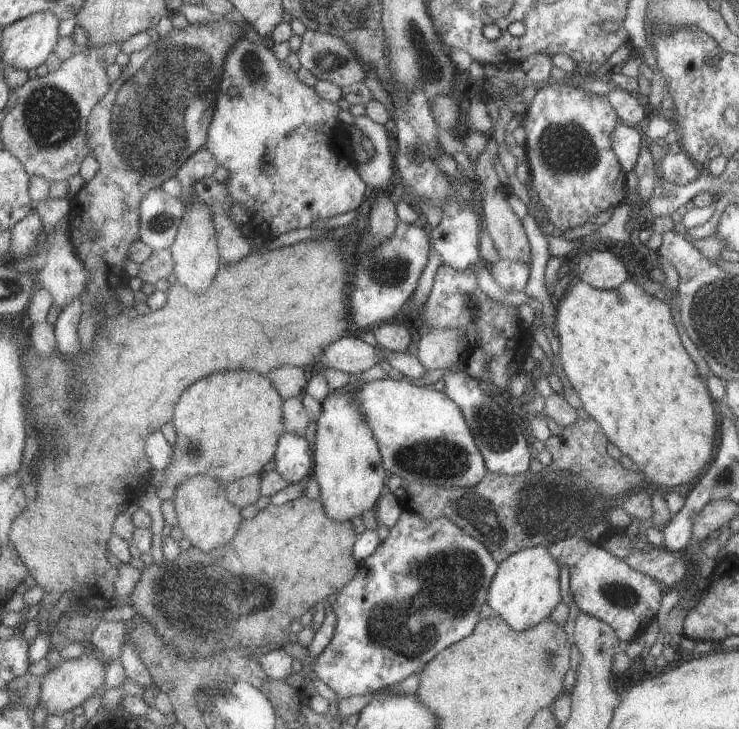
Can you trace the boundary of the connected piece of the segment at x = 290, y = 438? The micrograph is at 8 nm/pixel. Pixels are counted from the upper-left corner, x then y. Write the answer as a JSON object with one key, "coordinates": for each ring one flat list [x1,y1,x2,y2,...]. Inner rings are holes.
{"coordinates":[[286,433,279,444,275,458,276,470,292,483,311,477,315,470,315,450,308,438]]}

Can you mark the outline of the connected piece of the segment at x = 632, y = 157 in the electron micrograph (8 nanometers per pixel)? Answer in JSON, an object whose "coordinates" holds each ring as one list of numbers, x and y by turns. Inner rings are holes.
{"coordinates":[[618,120,616,128,610,134,610,140,612,140,612,150,614,150,623,170,625,172,633,171,638,154,640,154,640,148,642,148,640,127,633,127]]}

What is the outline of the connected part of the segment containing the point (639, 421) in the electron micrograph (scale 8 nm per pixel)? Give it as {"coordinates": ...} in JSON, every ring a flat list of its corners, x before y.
{"coordinates":[[574,279,560,300,556,299,555,301,556,324,554,330,560,341,558,356,560,356,562,368,571,382,572,388,580,396,584,410,602,427,605,441,612,442,622,454,629,456,633,460,634,467,646,476,651,486,658,485,665,490,676,490,679,485,692,482,702,472,702,468,706,464,710,464,710,460,714,456,714,440,716,440,716,432,718,432,718,422,716,422,716,410,714,410,715,400,712,395,710,396,706,384,702,382,702,378,698,374,698,366,682,345,680,332,676,329,670,306,666,302,650,296,642,286,638,286,632,279,625,280,618,288,612,290,600,290,588,286,582,280]]}

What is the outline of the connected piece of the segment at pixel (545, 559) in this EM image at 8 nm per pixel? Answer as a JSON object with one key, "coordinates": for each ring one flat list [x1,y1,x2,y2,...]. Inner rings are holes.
{"coordinates":[[535,546,511,554,500,562,499,570,492,578,492,588,488,605,494,614,504,618,504,622,515,631,524,631,548,619,558,606,560,597,560,566,548,552,547,546]]}

